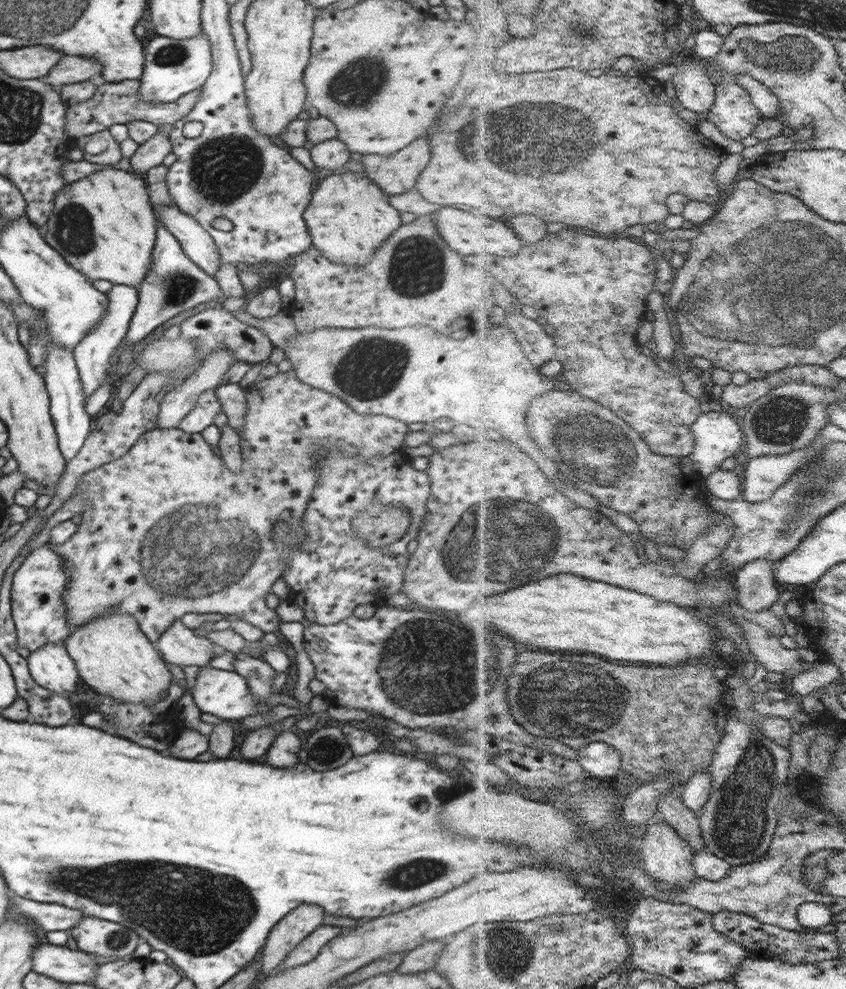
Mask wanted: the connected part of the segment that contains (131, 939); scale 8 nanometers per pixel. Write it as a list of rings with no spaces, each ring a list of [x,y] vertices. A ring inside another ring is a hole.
[[[82,917],[70,929],[82,952],[98,956],[120,956],[129,959],[136,946],[142,942],[140,936],[127,926],[96,917]]]

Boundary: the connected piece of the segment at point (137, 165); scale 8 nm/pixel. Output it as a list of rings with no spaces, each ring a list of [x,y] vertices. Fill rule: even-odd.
[[[158,131],[152,138],[138,147],[132,155],[131,170],[136,174],[145,173],[156,165],[162,165],[162,160],[172,152],[171,140],[167,132]]]

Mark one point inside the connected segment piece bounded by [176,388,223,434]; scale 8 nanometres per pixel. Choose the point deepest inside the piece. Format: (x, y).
(202, 415)

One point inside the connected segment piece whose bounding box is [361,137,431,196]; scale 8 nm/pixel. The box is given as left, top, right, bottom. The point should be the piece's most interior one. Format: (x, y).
(395, 173)

